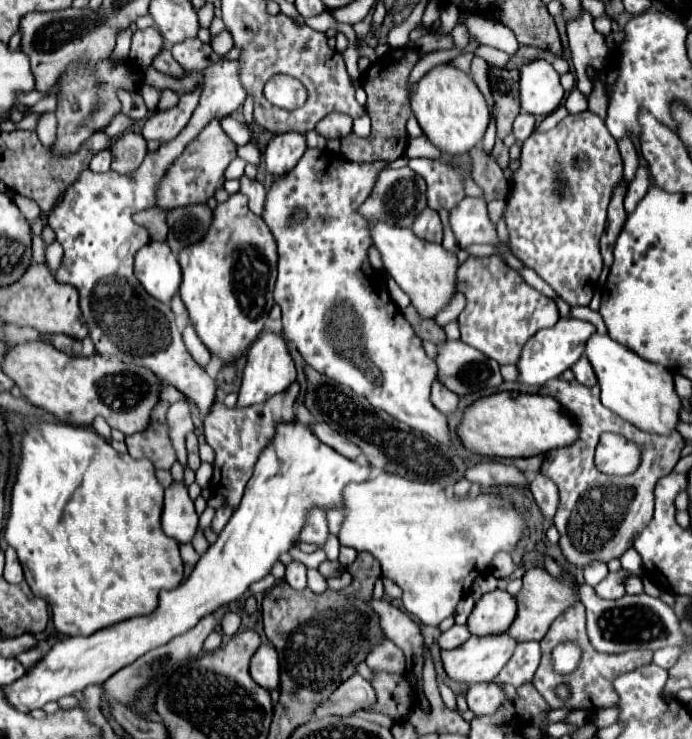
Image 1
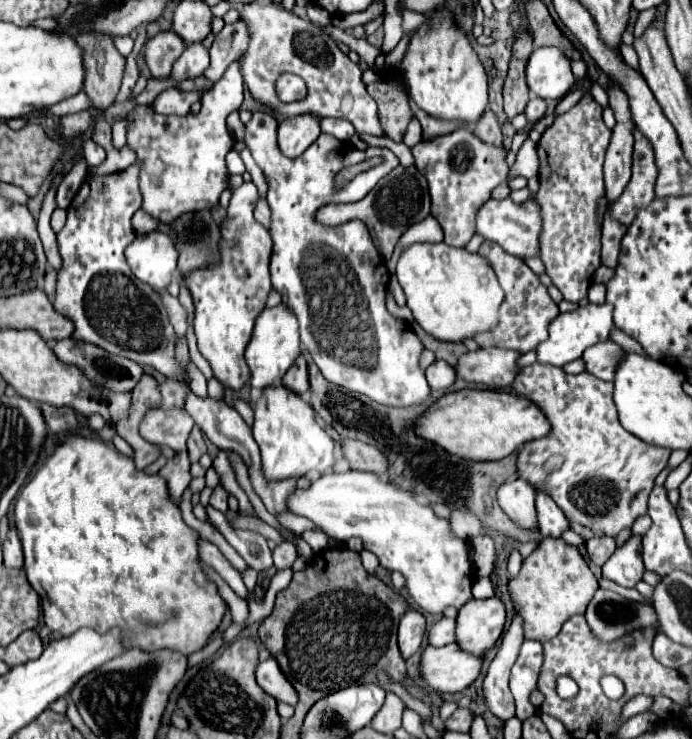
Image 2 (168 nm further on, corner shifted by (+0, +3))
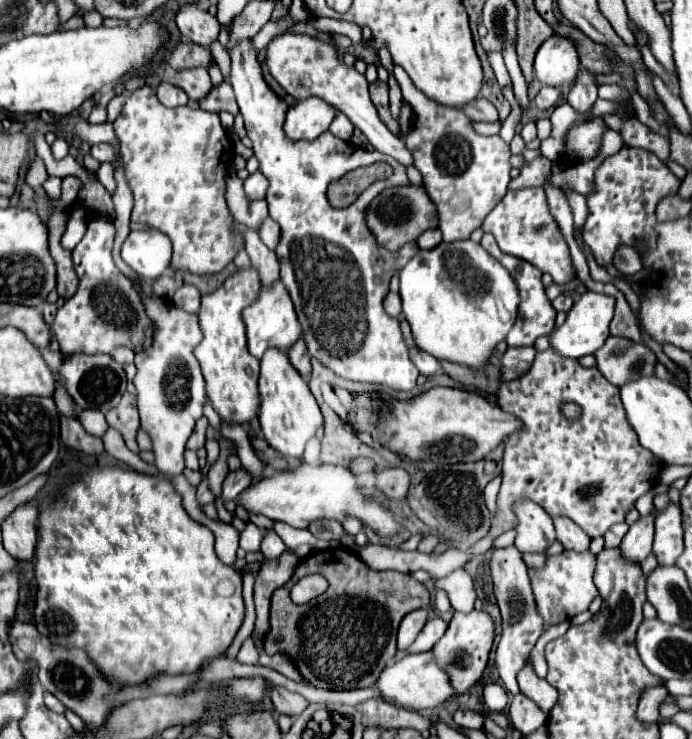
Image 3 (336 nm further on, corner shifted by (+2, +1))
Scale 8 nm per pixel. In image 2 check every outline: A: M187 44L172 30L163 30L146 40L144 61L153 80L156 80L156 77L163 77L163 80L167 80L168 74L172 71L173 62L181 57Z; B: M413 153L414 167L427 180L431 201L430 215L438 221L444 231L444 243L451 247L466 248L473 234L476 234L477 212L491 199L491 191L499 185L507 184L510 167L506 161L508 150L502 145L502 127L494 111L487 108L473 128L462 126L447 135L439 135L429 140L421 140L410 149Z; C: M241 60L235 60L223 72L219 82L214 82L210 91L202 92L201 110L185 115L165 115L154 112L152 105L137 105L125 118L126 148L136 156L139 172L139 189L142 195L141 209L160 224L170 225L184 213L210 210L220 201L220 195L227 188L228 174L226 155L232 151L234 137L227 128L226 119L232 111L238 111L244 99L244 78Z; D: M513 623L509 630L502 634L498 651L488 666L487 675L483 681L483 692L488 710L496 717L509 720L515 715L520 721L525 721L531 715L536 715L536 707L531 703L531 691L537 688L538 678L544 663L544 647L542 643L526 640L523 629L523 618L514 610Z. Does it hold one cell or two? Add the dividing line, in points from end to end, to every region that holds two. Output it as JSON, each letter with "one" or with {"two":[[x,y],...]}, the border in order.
{"A":"one","B":{"two":[[472,128],[472,131],[481,139],[501,144]]},"C":"one","D":{"two":[[525,639],[509,674],[509,689],[515,701],[516,714]]}}

